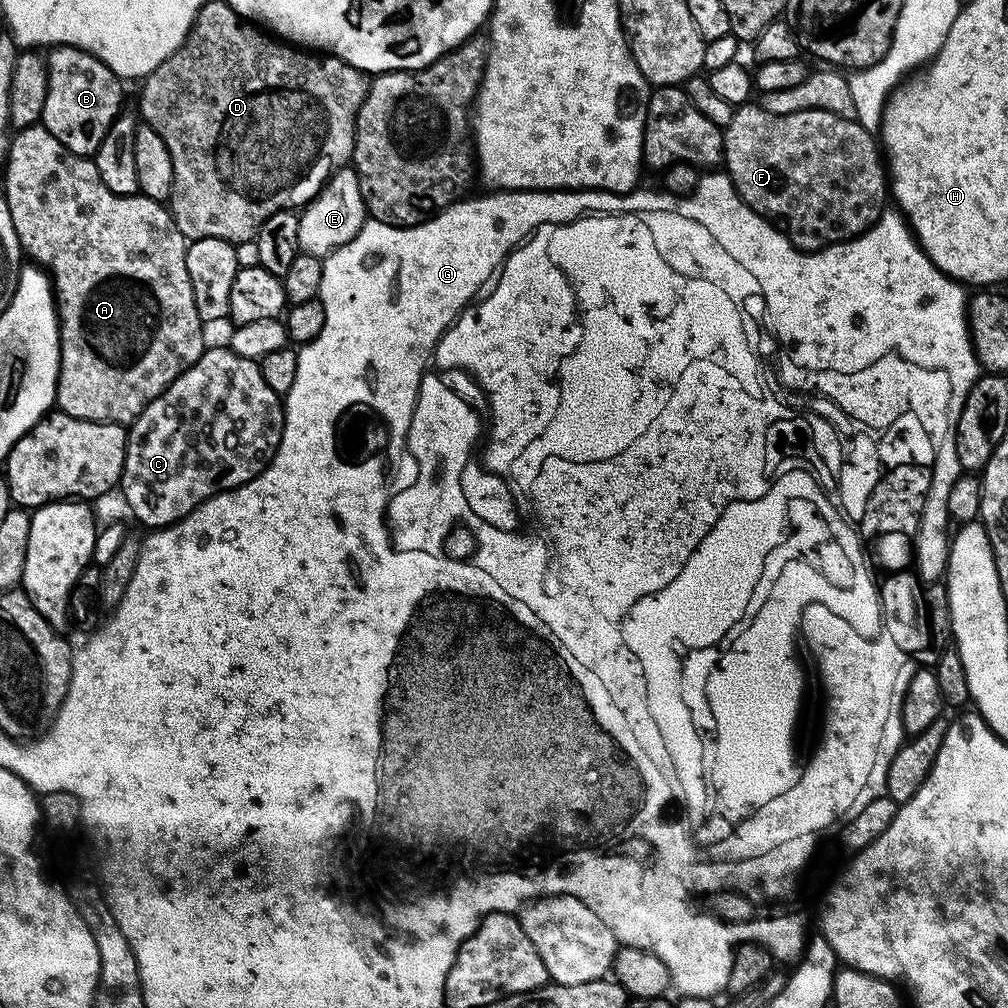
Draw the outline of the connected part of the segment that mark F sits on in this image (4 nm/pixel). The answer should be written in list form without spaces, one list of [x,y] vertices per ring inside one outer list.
[[[747,102],[739,105],[733,111],[730,122],[722,130],[724,134],[724,159],[722,161],[723,171],[727,172],[735,186],[737,194],[765,220],[776,225],[781,232],[787,236],[788,241],[800,252],[821,252],[823,248],[829,248],[835,244],[841,244],[847,240],[852,240],[859,236],[861,232],[872,228],[876,220],[886,211],[884,199],[887,201],[890,196],[890,180],[886,175],[886,164],[882,159],[882,148],[878,143],[877,137],[871,131],[854,120],[847,120],[830,110],[798,110],[794,114],[770,114],[763,103]]]

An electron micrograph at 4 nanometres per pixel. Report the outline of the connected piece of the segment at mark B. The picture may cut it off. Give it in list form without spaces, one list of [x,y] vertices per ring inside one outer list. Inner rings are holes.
[[[62,44],[47,53],[48,93],[42,123],[66,150],[79,156],[95,157],[106,130],[120,115],[124,104],[124,88],[121,77],[110,70],[96,56],[86,50]],[[121,84],[121,85],[120,85]],[[124,104],[124,105],[123,105]]]

